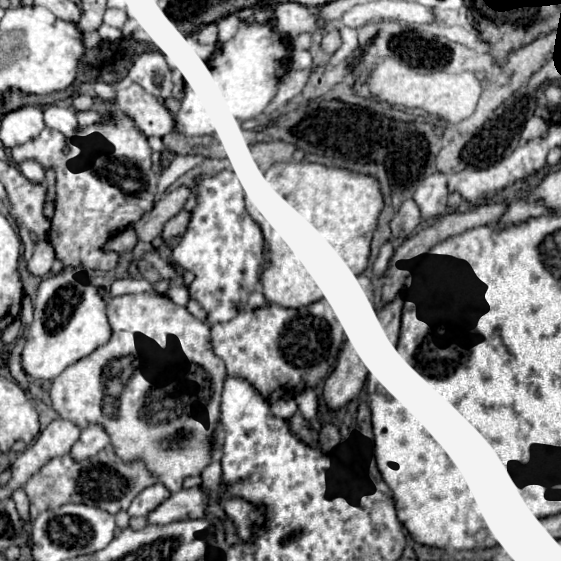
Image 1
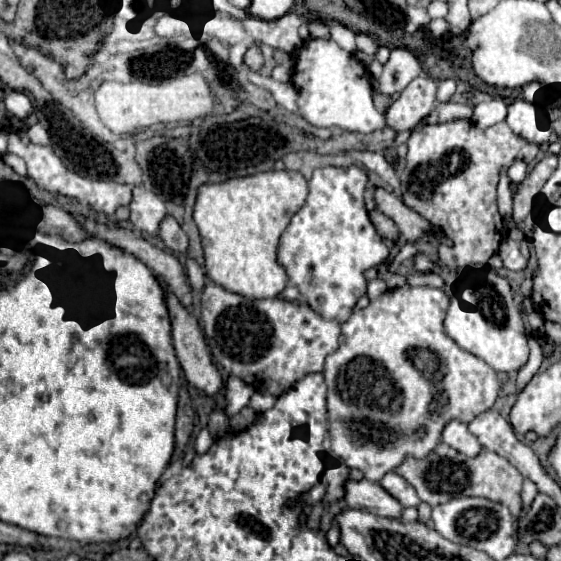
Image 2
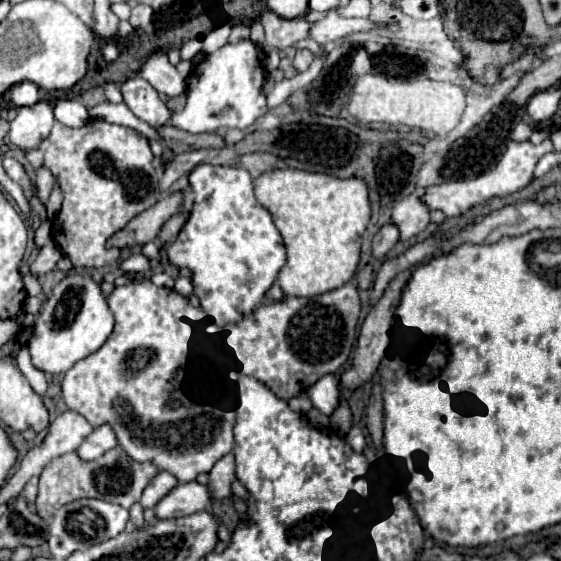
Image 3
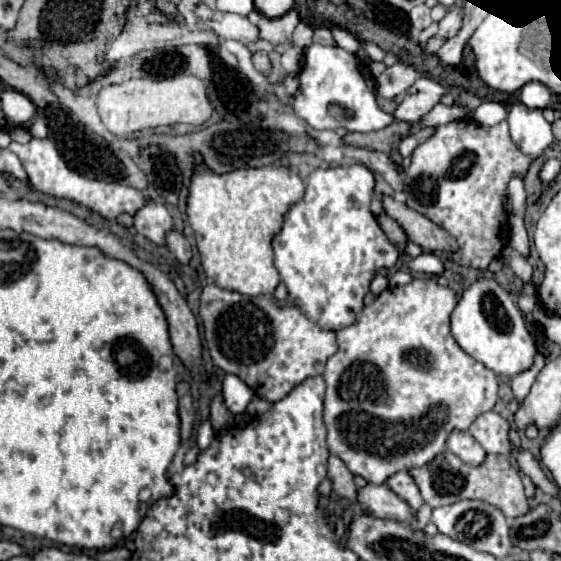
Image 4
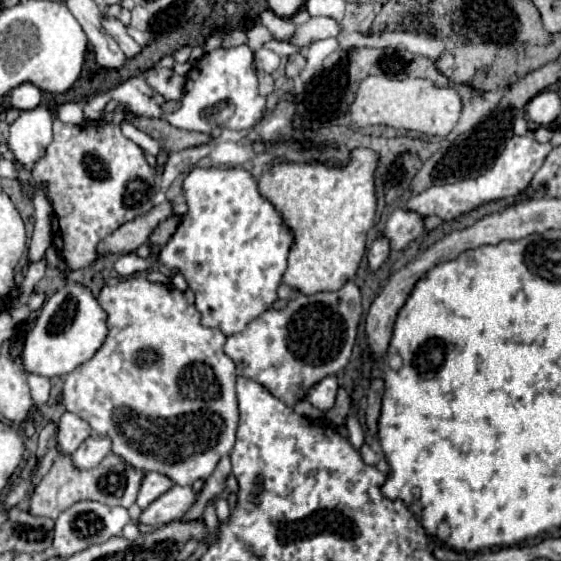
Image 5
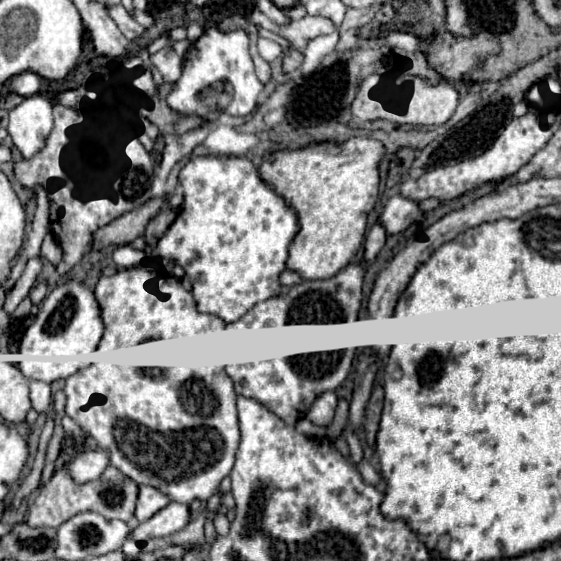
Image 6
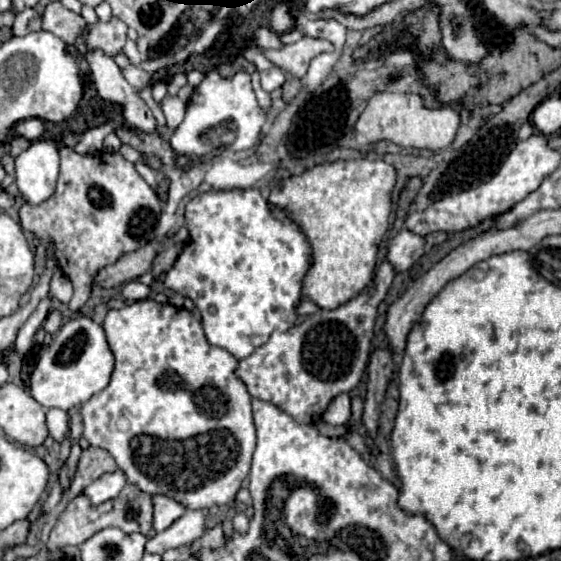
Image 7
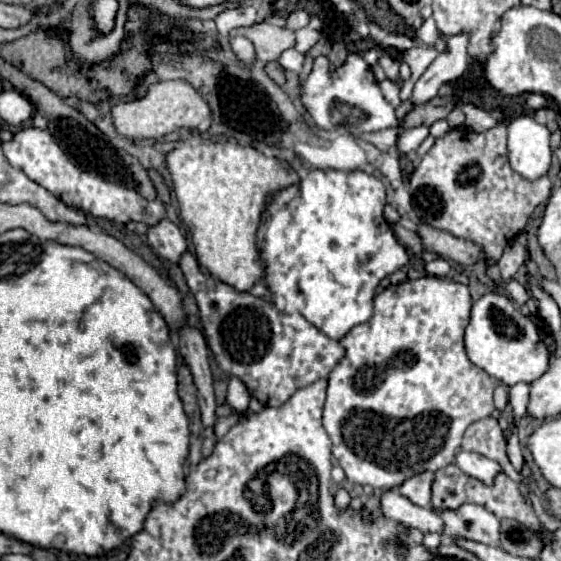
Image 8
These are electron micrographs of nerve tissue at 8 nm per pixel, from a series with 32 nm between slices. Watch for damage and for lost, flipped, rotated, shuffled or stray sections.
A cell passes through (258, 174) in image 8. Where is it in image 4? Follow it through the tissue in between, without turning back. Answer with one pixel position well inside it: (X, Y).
(234, 215)

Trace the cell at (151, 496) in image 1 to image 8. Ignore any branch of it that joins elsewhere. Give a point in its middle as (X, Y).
(418, 490)

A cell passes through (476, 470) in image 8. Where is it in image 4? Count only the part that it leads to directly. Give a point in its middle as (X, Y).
(461, 444)

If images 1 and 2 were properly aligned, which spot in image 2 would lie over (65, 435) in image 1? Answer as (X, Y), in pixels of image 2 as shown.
(483, 426)

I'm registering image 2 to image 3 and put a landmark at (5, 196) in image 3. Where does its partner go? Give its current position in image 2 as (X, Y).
(555, 196)

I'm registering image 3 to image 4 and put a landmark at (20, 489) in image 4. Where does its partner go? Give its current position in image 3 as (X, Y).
(540, 489)

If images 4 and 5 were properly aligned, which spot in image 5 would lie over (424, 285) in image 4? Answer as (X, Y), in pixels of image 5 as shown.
(136, 285)

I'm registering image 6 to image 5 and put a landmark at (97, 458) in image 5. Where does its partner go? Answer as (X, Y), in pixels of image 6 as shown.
(97, 467)

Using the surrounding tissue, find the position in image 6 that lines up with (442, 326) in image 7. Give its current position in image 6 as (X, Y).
(429, 298)

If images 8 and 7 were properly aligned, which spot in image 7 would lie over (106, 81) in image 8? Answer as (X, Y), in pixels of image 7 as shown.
(457, 92)

